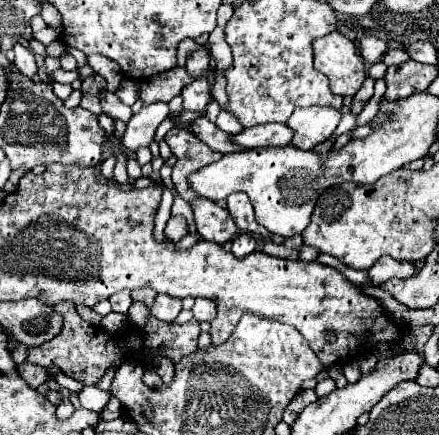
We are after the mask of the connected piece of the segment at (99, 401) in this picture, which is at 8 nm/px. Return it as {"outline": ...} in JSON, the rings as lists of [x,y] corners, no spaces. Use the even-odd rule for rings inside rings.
{"outline":[[[84,386],[82,392],[78,394],[78,398],[80,398],[82,408],[100,412],[100,410],[106,406],[106,402],[108,402],[110,392],[102,392],[102,390],[98,390],[96,386]]]}

